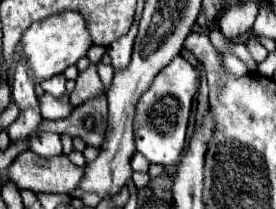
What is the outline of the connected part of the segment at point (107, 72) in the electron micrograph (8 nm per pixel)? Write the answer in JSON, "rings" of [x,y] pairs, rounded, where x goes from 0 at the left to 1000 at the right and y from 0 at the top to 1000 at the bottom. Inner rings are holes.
{"rings":[[[362,292],[362,301],[355,301],[355,359],[362,359],[362,388],[370,388],[370,407],[377,407],[377,435],[391,435],[399,407],[406,407],[413,330],[406,330],[399,311],[377,311],[377,301]]]}

